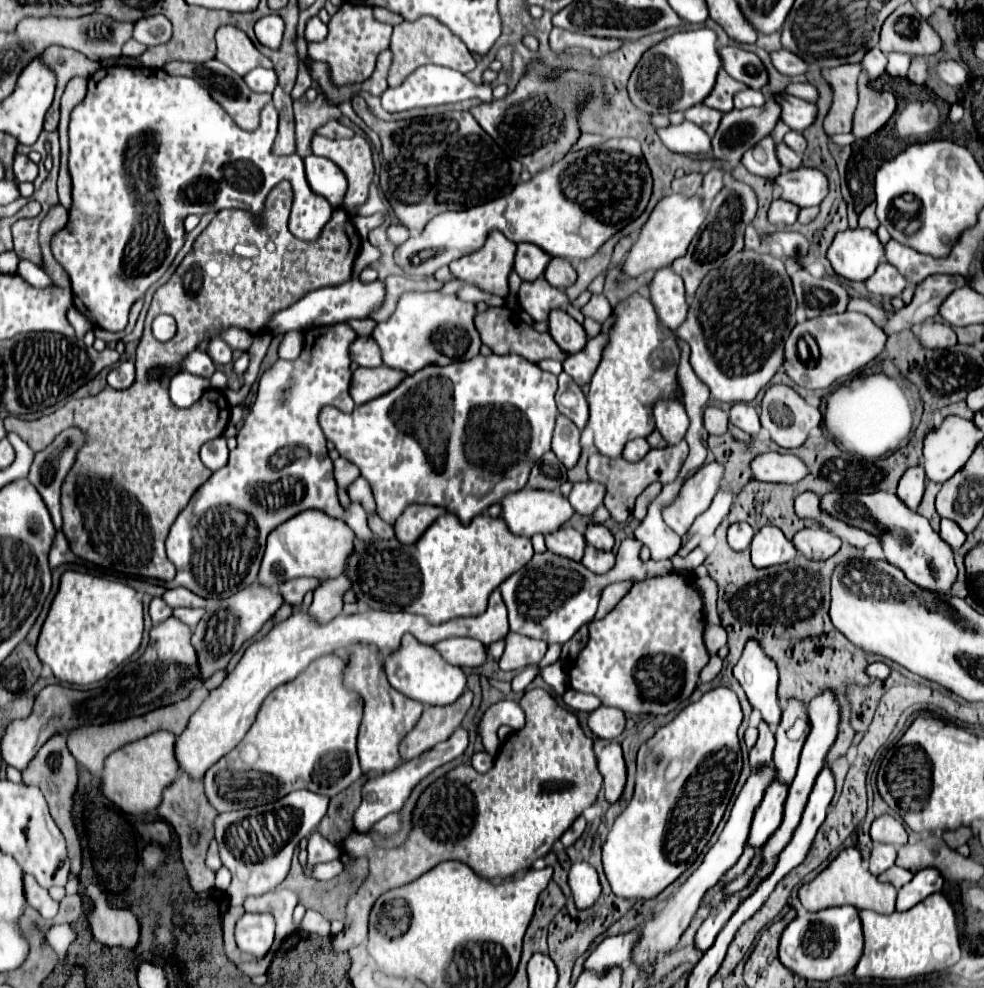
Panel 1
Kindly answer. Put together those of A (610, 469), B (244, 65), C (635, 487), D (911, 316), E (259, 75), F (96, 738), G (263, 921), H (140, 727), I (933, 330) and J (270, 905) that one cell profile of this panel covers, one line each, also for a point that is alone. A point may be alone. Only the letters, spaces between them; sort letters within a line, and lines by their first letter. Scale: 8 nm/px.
A C
B
D
E
F H
G
I
J

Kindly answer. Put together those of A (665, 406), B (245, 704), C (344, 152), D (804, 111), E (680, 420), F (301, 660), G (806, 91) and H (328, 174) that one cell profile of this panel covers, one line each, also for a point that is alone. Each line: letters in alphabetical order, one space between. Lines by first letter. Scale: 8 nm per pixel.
A E
B F
C
D
G
H

